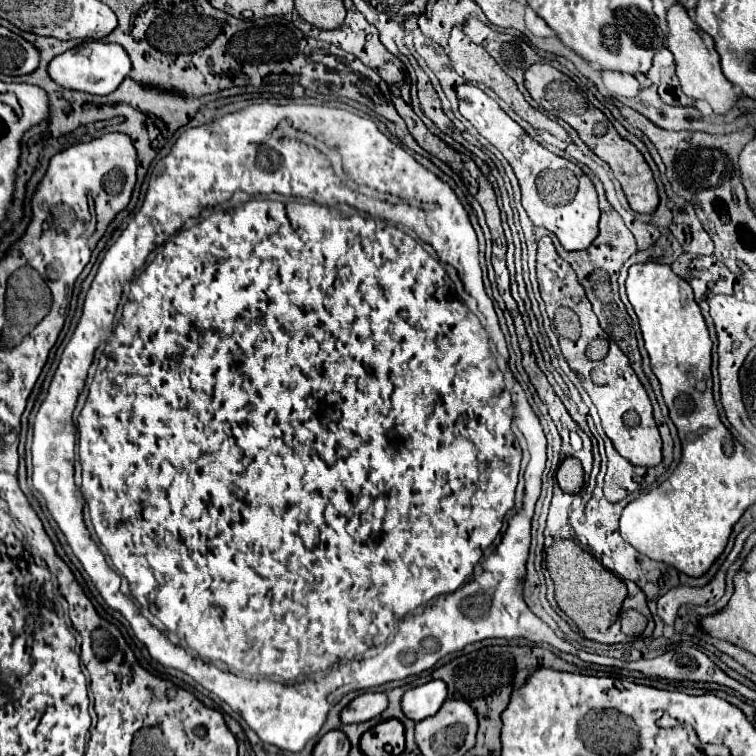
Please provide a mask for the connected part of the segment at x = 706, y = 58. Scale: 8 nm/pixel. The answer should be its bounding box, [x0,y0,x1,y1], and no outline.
[667,4,737,114]

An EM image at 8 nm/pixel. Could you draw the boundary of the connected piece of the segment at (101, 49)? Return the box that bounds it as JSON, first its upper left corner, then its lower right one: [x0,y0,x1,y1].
[47,40,131,94]

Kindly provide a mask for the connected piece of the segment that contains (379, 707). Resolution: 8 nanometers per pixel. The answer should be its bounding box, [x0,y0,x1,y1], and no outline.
[339,692,387,724]

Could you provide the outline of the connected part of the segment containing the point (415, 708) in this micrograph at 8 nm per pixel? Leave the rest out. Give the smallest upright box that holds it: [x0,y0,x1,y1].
[401,680,447,722]

